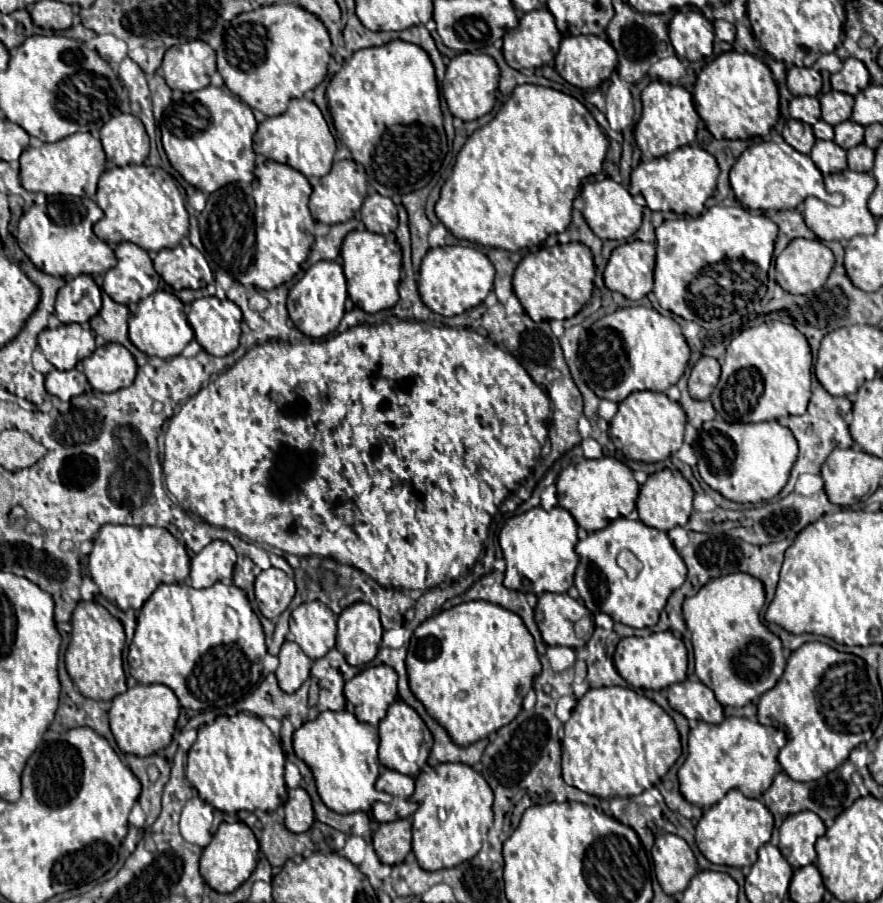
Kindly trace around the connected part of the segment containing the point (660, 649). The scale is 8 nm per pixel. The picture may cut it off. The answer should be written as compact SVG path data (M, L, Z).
M655 632L647 638L629 636L623 638L617 644L615 656L613 656L617 672L631 684L633 688L645 688L645 690L663 690L669 684L681 682L687 676L687 648L681 638L677 638L673 632Z

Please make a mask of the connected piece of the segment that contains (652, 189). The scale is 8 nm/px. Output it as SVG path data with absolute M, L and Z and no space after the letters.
M681 146L679 150L651 160L651 162L641 162L633 172L631 172L631 184L629 192L643 194L647 200L647 206L651 210L673 210L677 214L691 214L699 216L705 208L705 200L713 194L715 184L719 176L719 166L717 160L705 152L699 146Z

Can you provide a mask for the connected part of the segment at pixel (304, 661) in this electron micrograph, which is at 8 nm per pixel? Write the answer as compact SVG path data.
M285 642L281 646L279 660L281 660L281 664L275 670L275 676L277 676L281 690L285 690L285 692L299 690L299 686L309 678L313 660L295 642Z

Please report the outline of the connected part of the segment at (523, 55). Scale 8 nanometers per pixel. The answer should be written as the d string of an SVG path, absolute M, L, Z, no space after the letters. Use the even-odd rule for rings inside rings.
M533 10L523 14L517 30L503 36L505 62L515 70L539 68L549 64L559 48L561 34L549 10Z

